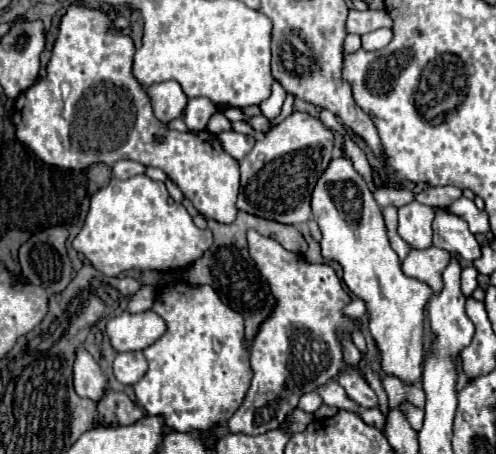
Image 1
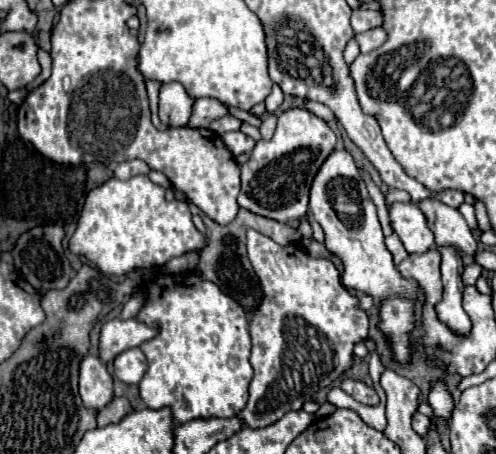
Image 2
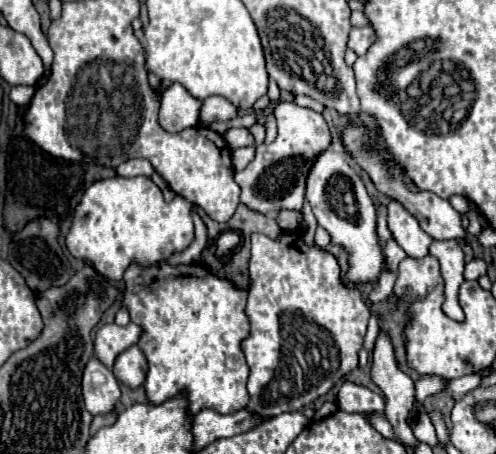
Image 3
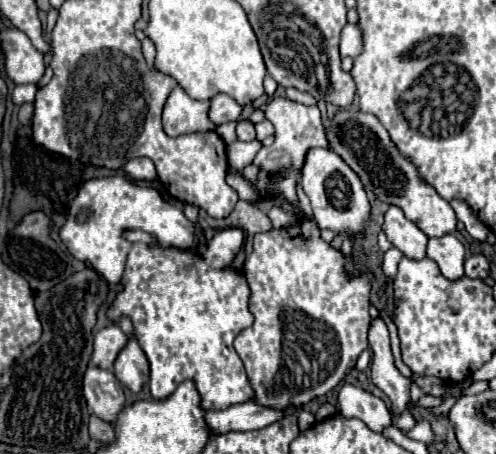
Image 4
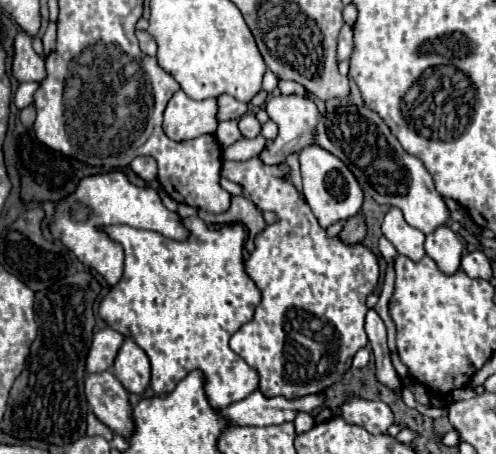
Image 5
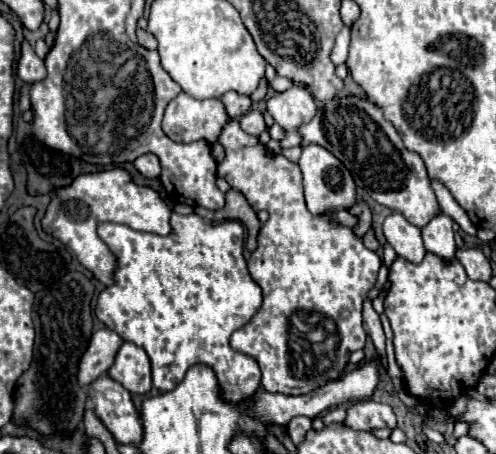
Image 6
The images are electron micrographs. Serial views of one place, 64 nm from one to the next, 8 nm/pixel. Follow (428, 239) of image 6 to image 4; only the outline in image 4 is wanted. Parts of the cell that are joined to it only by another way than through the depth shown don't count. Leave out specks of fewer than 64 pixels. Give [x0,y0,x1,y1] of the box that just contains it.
[428,234,464,280]

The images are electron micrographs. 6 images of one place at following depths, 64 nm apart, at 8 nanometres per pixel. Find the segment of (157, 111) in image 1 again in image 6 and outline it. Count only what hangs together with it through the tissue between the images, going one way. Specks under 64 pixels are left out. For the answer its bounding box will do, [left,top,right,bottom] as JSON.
[162,94,228,142]

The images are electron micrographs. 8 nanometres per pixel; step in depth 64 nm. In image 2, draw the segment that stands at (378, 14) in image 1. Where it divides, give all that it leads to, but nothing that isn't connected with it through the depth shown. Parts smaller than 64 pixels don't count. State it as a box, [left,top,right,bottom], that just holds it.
[350,10,382,32]

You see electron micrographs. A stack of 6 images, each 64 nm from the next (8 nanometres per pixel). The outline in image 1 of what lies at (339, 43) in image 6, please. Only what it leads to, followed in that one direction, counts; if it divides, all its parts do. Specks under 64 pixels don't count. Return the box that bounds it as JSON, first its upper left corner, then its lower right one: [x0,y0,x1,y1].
[362,28,392,50]

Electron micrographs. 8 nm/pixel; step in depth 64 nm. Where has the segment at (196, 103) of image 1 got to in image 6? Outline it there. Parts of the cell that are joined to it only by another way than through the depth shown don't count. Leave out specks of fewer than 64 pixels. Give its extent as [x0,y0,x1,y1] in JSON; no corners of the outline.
[220,92,252,118]

